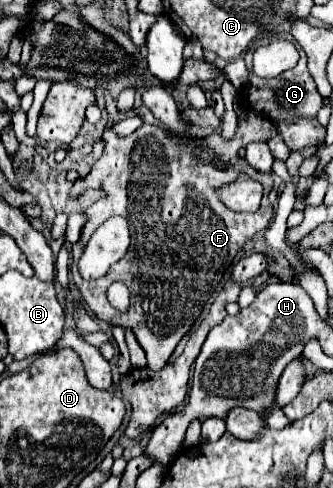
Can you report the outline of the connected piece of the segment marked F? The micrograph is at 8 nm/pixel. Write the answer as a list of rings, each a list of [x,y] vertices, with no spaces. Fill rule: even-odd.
[[[251,109],[239,113],[237,133],[231,139],[223,139],[221,133],[207,137],[207,143],[223,155],[223,163],[231,163],[225,169],[217,169],[191,159],[191,155],[187,155],[183,147],[175,147],[175,143],[167,139],[167,133],[157,125],[145,123],[127,137],[119,137],[113,131],[113,125],[113,121],[107,121],[103,131],[103,157],[93,165],[85,179],[75,182],[70,191],[70,197],[80,196],[88,188],[101,187],[105,191],[103,199],[93,203],[83,213],[87,221],[81,229],[79,241],[73,245],[71,277],[93,315],[109,325],[131,329],[147,355],[147,367],[151,371],[161,371],[181,337],[201,315],[227,267],[233,265],[235,253],[257,231],[267,229],[275,215],[275,209],[267,199],[273,189],[273,177],[255,171],[245,163],[245,159],[239,159],[239,149],[250,142],[267,142],[278,131],[271,121]],[[239,173],[245,173],[263,185],[261,209],[255,213],[229,211],[215,193],[215,185],[227,185],[235,181]],[[113,215],[125,217],[129,223],[131,245],[127,253],[131,253],[131,257],[117,261],[107,275],[95,281],[85,281],[77,275],[77,253],[83,253],[89,235],[93,235],[95,229]],[[129,279],[131,307],[125,313],[119,313],[107,301],[107,287],[113,281],[129,283]]]

